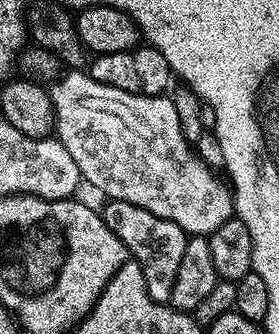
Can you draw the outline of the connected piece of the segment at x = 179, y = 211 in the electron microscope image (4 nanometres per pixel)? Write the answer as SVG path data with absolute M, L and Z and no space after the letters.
M87 72L61 73L60 77L51 83L50 93L52 96L54 116L56 117L55 137L64 145L66 152L70 152L74 164L78 164L78 172L81 179L87 185L89 182L94 189L101 190L105 194L103 196L105 199L129 202L138 208L146 208L146 212L154 212L154 216L162 216L162 220L170 220L174 224L178 224L178 228L182 228L185 234L189 236L207 236L213 234L215 230L222 228L222 224L226 224L226 220L234 217L232 192L229 183L223 177L221 177L222 179L215 178L217 175L214 173L214 170L203 162L195 149L190 145L188 139L184 137L184 129L178 120L178 112L174 108L171 97L147 98L146 96L138 96L130 92L122 92L122 88L110 88L106 84L98 84L98 80L91 78Z

